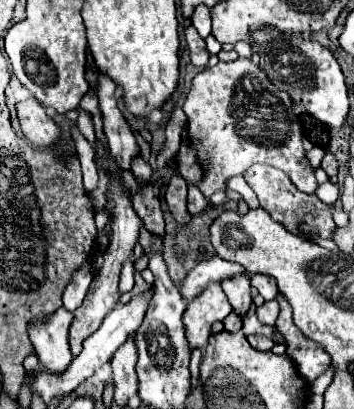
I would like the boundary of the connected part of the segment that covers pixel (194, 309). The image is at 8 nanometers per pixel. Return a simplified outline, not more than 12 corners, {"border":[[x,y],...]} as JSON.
{"border":[[218,281],[184,311],[190,347],[204,349],[210,327],[232,311]]}

